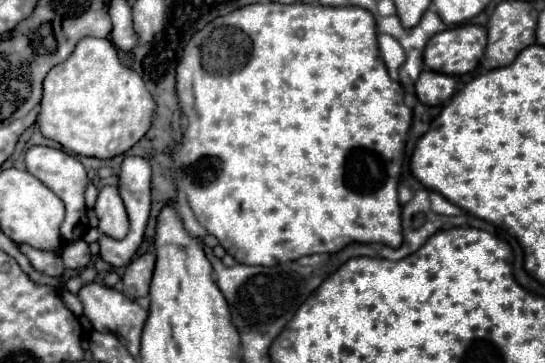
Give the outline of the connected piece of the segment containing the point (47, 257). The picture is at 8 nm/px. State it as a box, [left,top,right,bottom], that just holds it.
[20,245,64,277]

